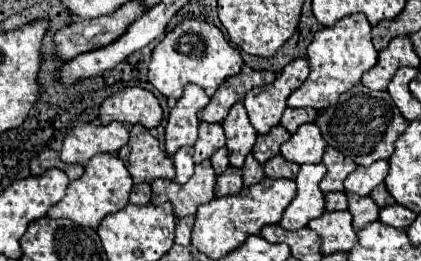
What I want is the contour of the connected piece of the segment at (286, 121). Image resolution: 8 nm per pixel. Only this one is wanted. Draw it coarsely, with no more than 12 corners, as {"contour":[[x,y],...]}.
{"contour":[[285,108],[281,126],[295,134],[301,124],[315,122],[313,108]]}

